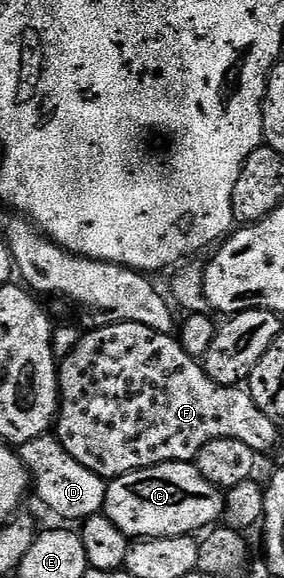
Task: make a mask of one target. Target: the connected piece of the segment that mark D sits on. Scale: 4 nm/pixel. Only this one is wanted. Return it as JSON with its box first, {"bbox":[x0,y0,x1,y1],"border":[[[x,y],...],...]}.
{"bbox":[20,433,105,522],"border":[[[51,433],[20,444],[20,459],[31,476],[33,489],[42,503],[59,517],[69,521],[82,522],[91,515],[100,514],[103,509],[105,481],[92,470],[86,469],[60,445]]]}

